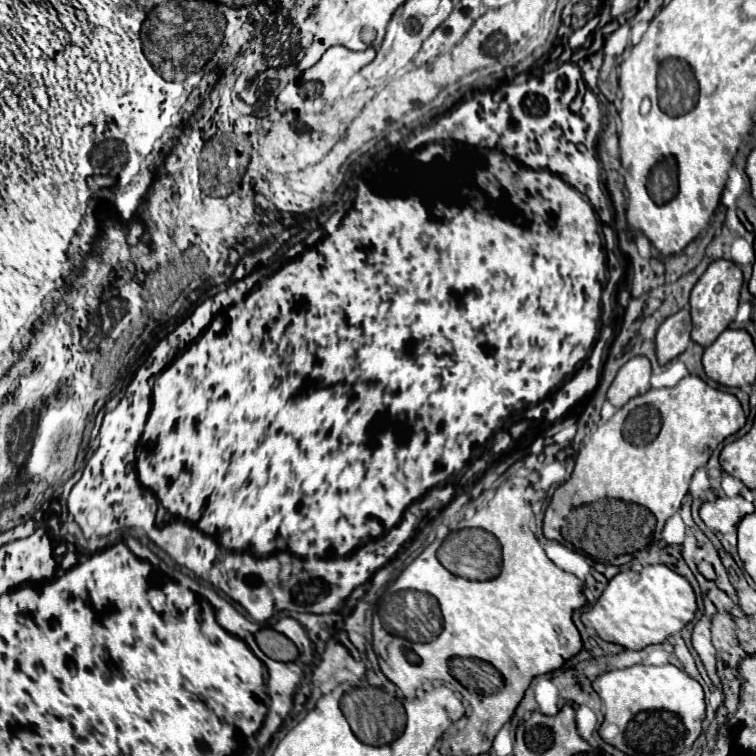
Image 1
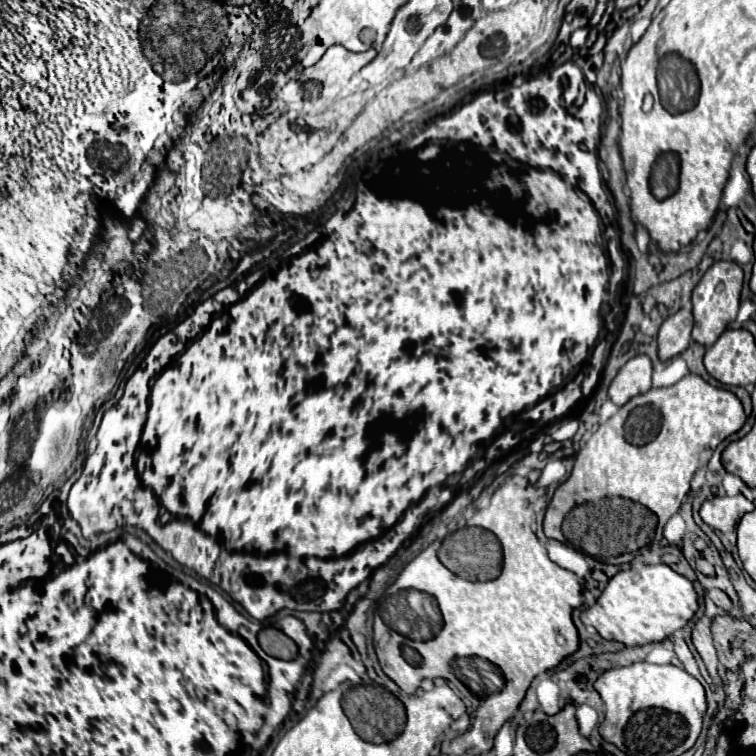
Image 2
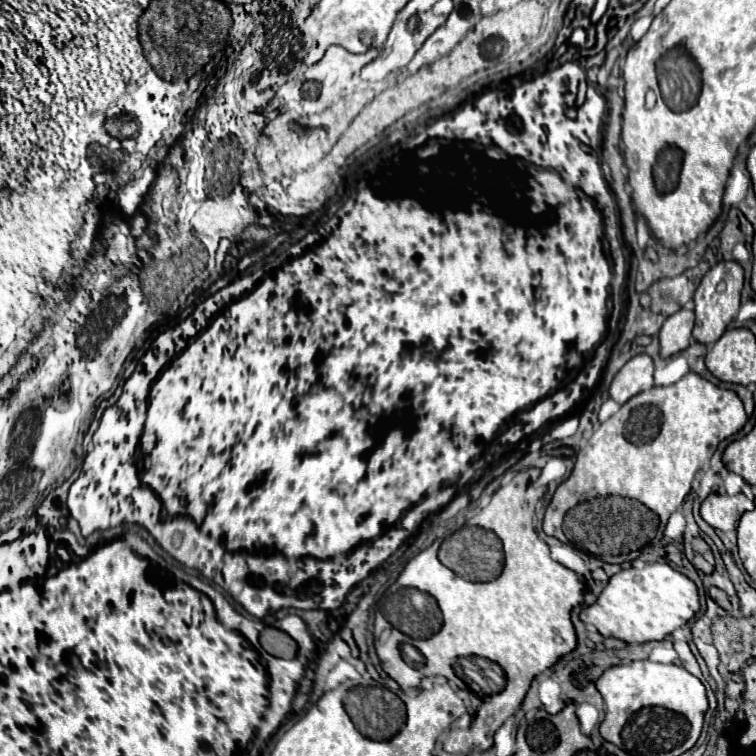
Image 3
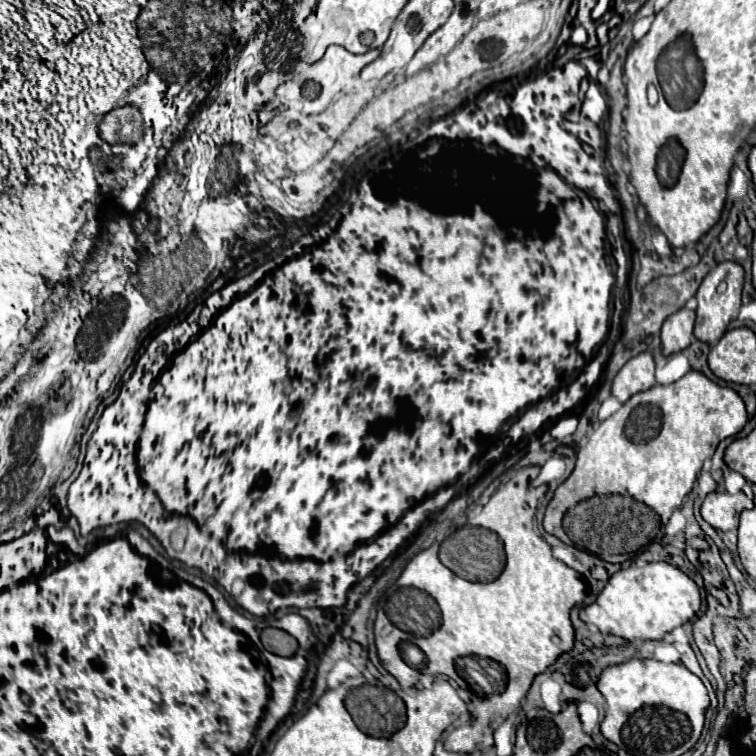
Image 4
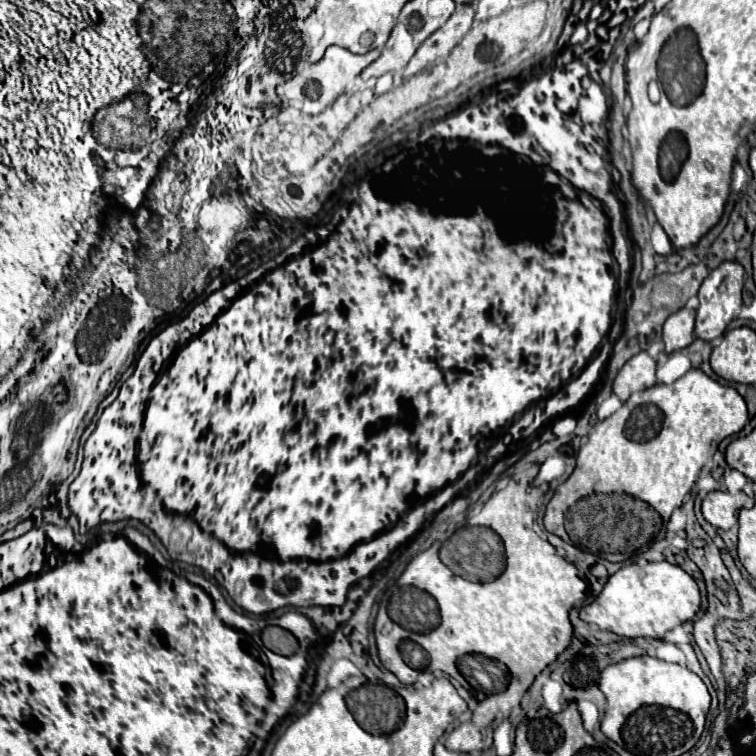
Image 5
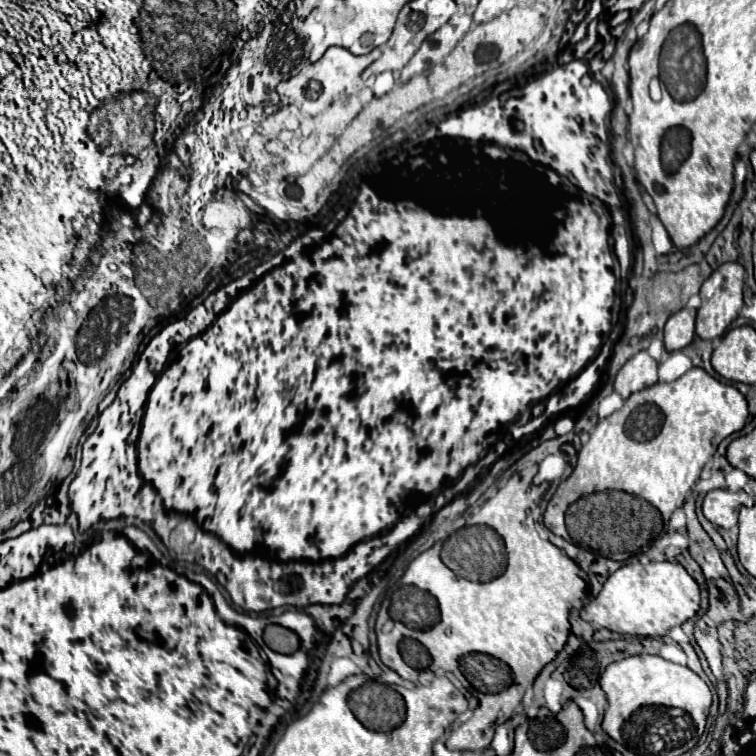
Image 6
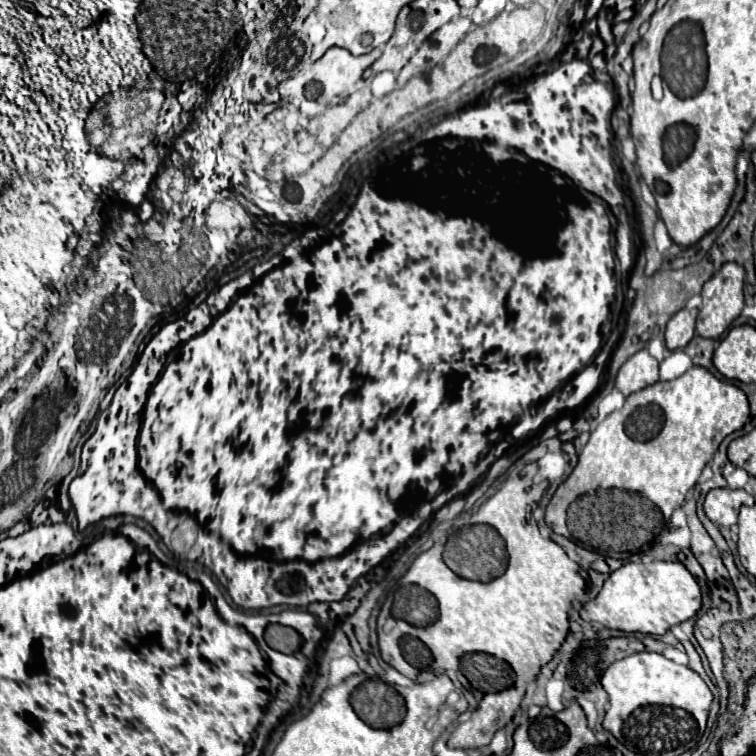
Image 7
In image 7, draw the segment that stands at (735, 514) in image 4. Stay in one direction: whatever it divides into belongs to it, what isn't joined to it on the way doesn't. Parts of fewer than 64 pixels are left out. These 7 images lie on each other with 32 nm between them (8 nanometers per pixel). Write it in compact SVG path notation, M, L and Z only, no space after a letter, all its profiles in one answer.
M714 488L708 492L704 500L704 512L706 516L718 524L730 528L738 522L738 510L740 506L752 506L754 498L746 490L730 490L730 488Z

